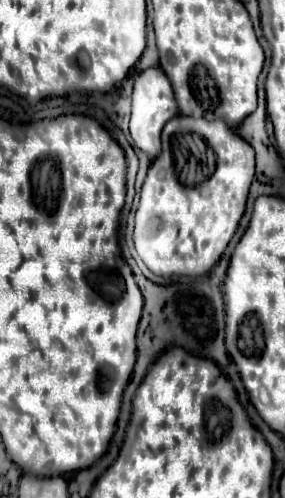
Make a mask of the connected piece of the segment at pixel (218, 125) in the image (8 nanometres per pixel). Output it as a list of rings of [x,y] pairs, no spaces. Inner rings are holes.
[[[186,115],[172,117],[164,125],[162,151],[148,169],[134,217],[134,247],[146,267],[164,277],[198,277],[208,273],[236,233],[253,178],[254,149],[232,131],[224,119],[206,121]],[[184,139],[204,139],[204,143],[214,141],[212,171],[208,171],[208,175],[196,175],[196,163],[184,155],[184,151],[188,151]]]

